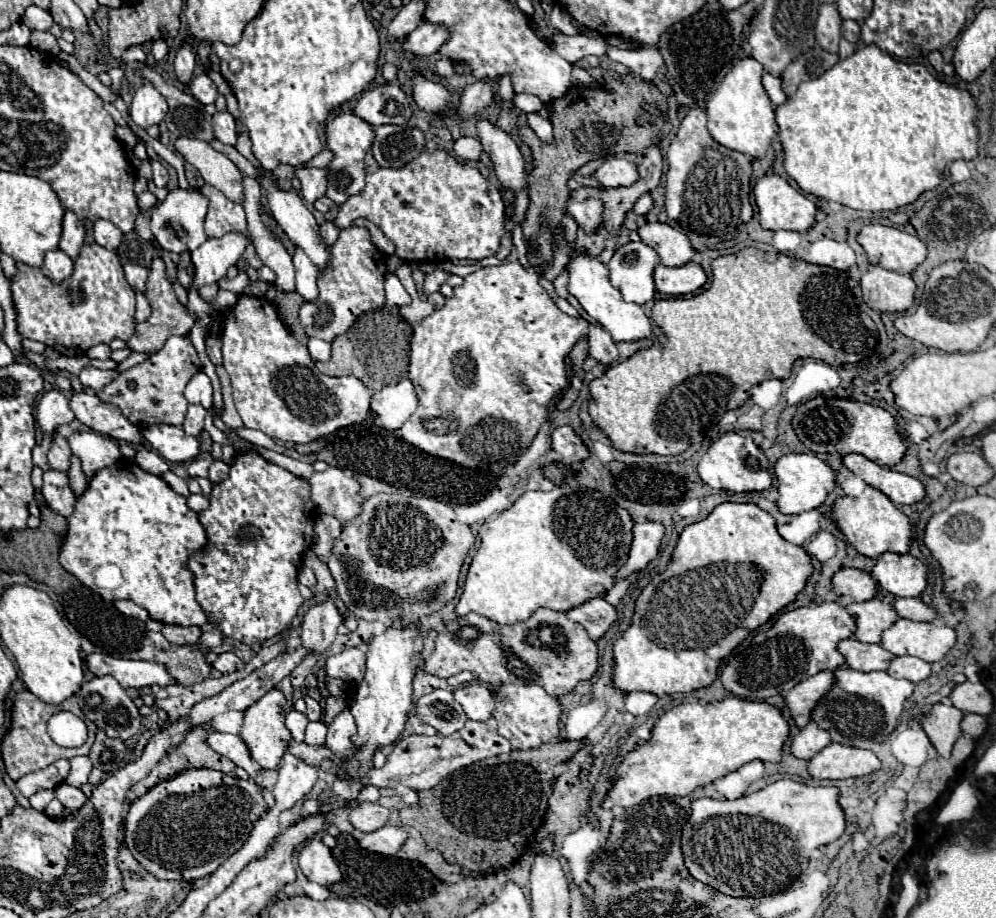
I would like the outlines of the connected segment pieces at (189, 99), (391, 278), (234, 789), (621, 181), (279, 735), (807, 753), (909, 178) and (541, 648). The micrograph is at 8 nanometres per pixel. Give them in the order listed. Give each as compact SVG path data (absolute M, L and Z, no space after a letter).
M143 68L141 74L163 94L163 98L169 104L169 110L165 114L165 124L175 136L187 136L187 138L199 138L199 140L211 140L211 116L203 110L203 104L197 102L191 94L167 84L157 72L151 68Z
M387 274L385 278L385 302L389 306L407 306L411 302L411 296L395 274Z
M185 770L173 780L165 780L151 788L145 796L129 806L125 816L123 842L131 854L159 880L199 880L213 874L231 854L247 840L253 824L267 810L261 788L253 780L231 778L217 770Z
M611 156L601 164L601 168L597 168L595 176L601 180L603 188L619 188L637 182L639 172L637 172L637 164L619 156Z
M273 688L273 690L269 690L269 694L265 694L261 700L257 700L249 710L245 710L241 738L247 744L251 758L263 770L277 770L285 750L289 748L291 734L289 734L289 730L285 726L285 704L287 704L287 700L285 700L283 692Z
M809 722L793 740L791 740L791 752L797 758L811 760L817 752L821 752L825 746L829 746L833 740L829 738L827 730L821 730L815 722Z
M873 44L859 48L849 58L843 58L833 68L829 68L823 76L809 80L809 82L803 82L799 86L799 90L795 92L795 96L791 96L783 106L775 108L775 116L777 116L777 124L779 124L779 138L781 138L781 144L785 148L785 170L787 170L787 174L799 184L799 188L805 194L815 194L815 196L825 198L825 200L835 200L835 202L841 202L841 204L855 208L855 210L877 212L877 210L897 210L901 206L907 206L907 204L915 202L925 190L935 190L939 184L943 184L945 170L951 162L955 162L959 158L961 160L973 160L979 154L979 146L977 146L977 140L979 140L979 130L977 130L979 110L975 106L973 94L969 90L961 90L961 88L955 88L951 84L945 84L927 66L899 62Z
M539 608L529 620L509 624L509 626L501 626L481 614L475 614L475 624L461 616L451 620L449 624L445 624L439 630L437 640L435 640L435 650L431 652L431 656L425 662L425 672L441 676L441 678L449 678L463 670L469 670L477 680L487 682L491 686L503 686L509 682L511 684L529 682L529 684L539 684L541 688L545 688L547 694L559 698L563 694L569 694L579 682L591 680L595 676L595 672L599 668L597 658L599 658L597 644L589 638L587 630L581 624L569 620L567 614L563 614L563 612Z

